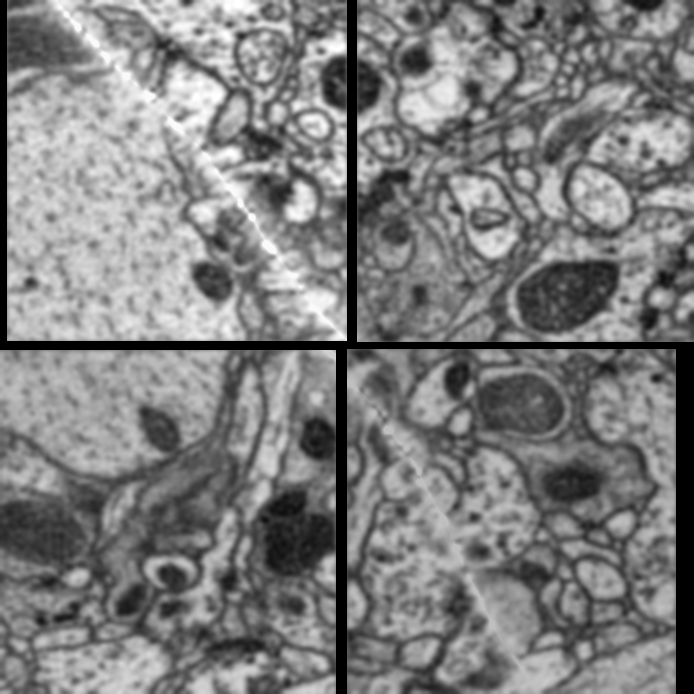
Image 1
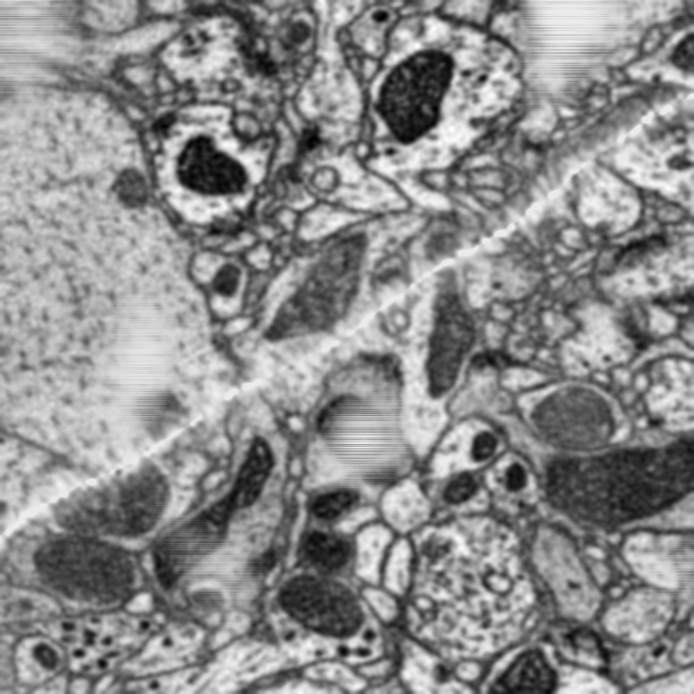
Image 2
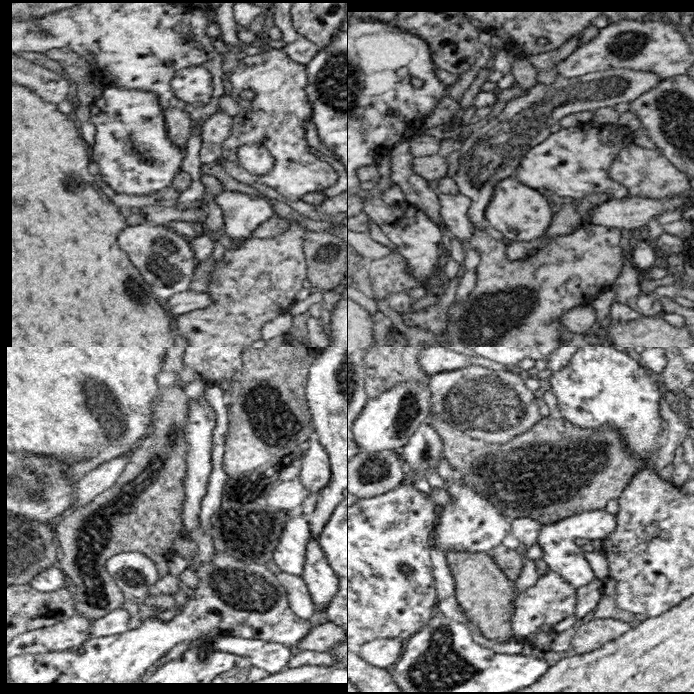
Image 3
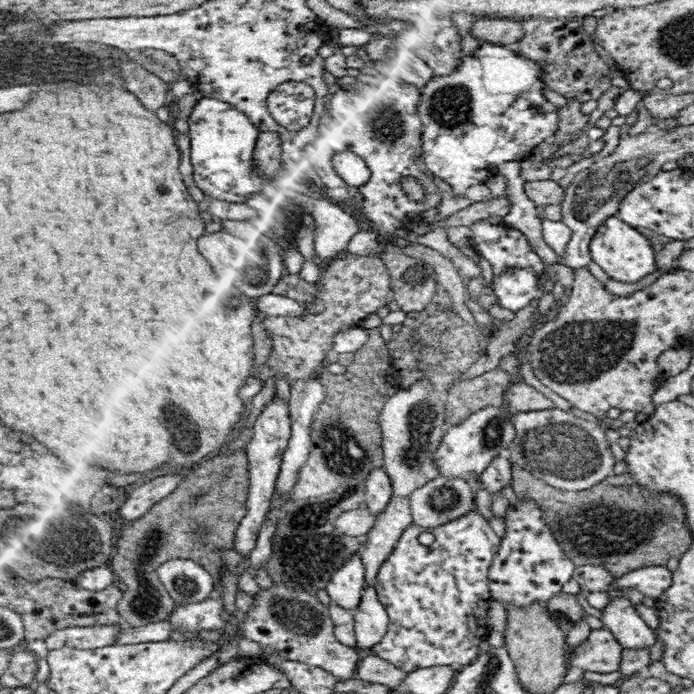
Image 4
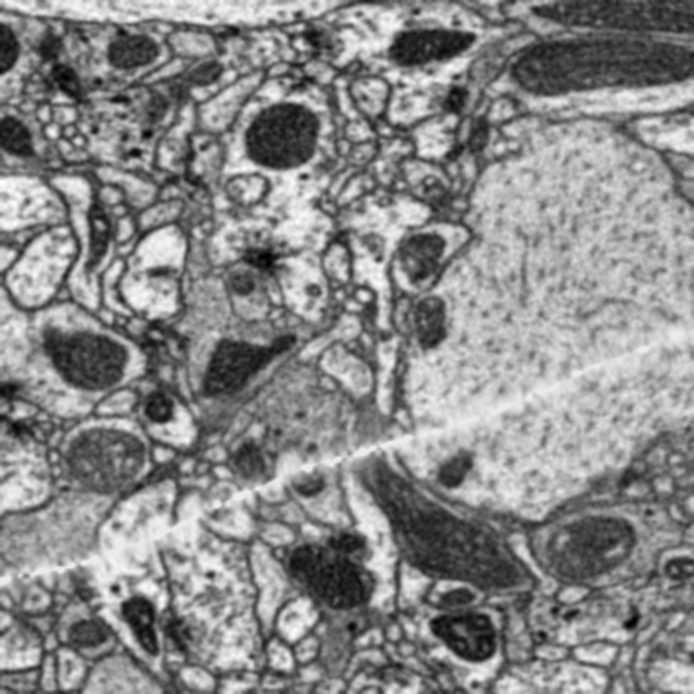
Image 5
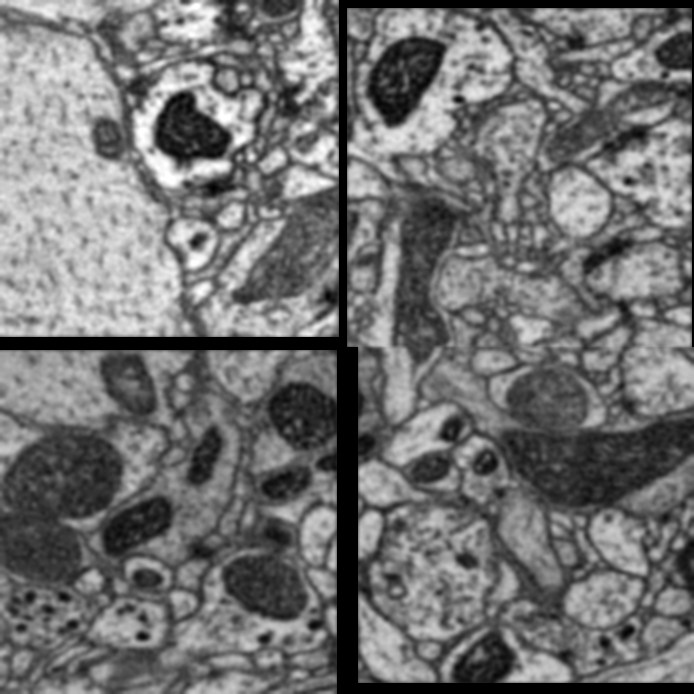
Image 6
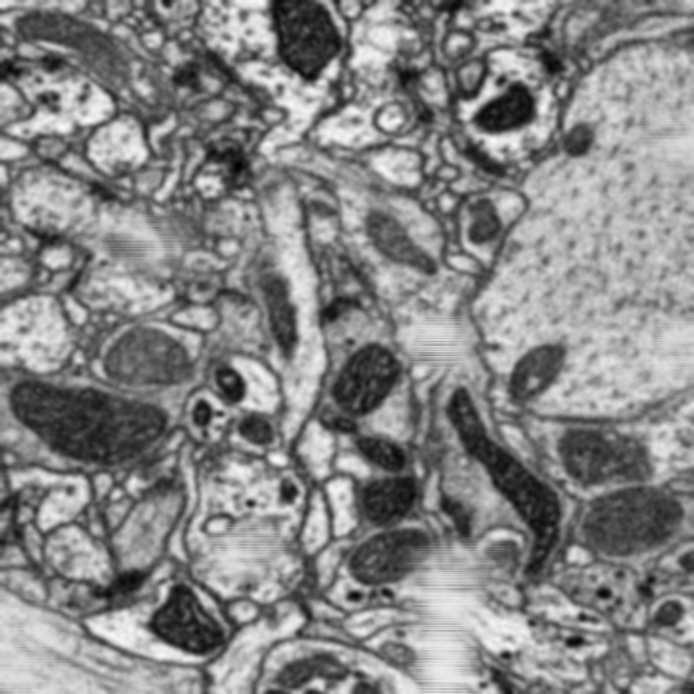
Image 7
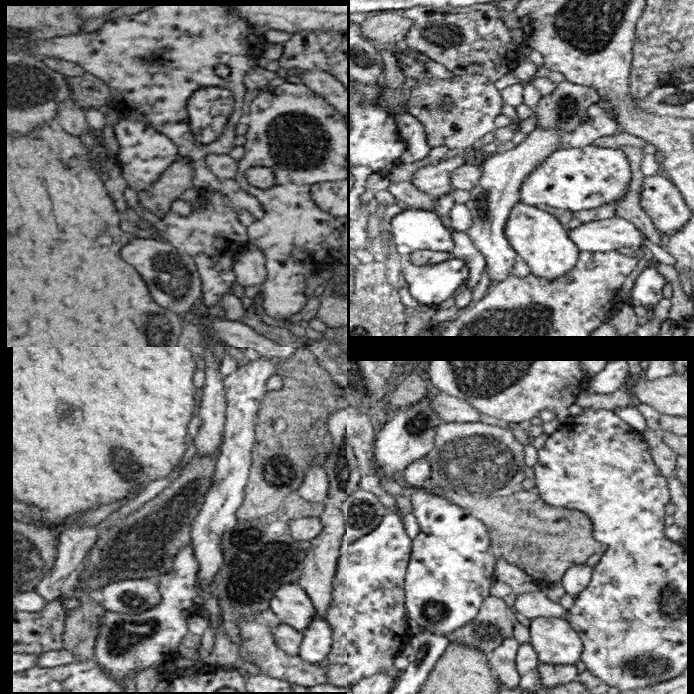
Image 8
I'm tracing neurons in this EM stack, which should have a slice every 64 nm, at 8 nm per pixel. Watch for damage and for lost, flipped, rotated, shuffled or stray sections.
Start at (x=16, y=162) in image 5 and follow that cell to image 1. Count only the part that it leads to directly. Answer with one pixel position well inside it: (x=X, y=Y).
(x=627, y=53)

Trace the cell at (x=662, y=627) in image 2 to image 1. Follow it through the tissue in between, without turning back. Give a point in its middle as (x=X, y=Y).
(x=574, y=604)

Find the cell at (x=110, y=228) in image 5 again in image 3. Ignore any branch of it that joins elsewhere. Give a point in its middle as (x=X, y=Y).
(x=494, y=152)

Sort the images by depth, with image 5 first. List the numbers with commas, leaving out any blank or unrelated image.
5, 8, 1, 4, 3, 7, 2, 6

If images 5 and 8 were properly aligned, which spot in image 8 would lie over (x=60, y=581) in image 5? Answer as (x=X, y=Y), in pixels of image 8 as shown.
(x=509, y=583)

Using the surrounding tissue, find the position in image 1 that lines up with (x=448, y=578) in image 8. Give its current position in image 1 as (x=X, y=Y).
(x=494, y=520)

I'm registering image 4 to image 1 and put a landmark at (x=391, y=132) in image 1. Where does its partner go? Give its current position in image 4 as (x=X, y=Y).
(x=422, y=177)

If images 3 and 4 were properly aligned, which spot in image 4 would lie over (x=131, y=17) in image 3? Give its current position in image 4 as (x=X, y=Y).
(x=238, y=28)

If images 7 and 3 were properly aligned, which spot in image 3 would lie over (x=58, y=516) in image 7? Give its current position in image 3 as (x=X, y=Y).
(x=565, y=564)

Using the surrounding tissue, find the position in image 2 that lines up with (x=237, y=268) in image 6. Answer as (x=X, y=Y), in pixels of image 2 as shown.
(x=263, y=305)

